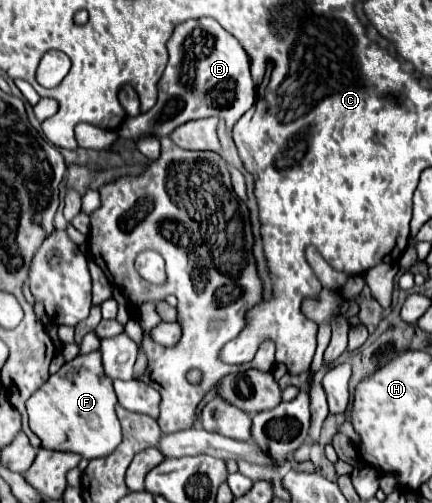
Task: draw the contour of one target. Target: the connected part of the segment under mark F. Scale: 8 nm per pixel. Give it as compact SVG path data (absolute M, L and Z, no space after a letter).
M98 352L76 356L72 362L66 362L26 402L30 430L40 438L42 448L74 452L86 460L108 456L122 440L114 408L116 394L112 380L102 370Z

